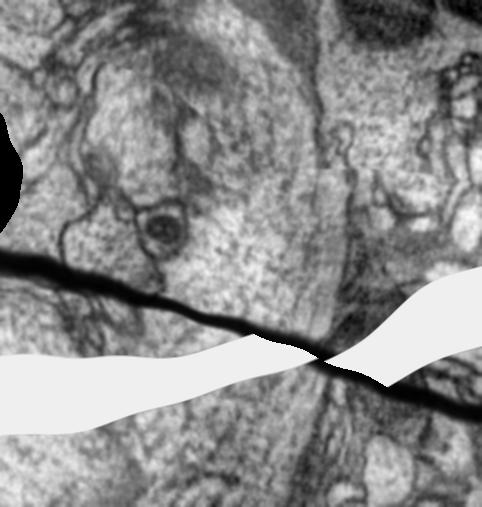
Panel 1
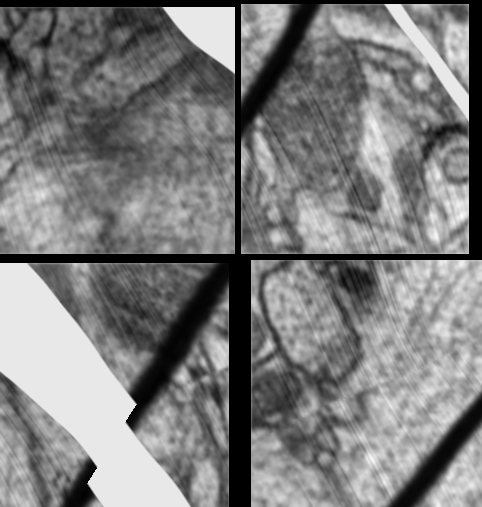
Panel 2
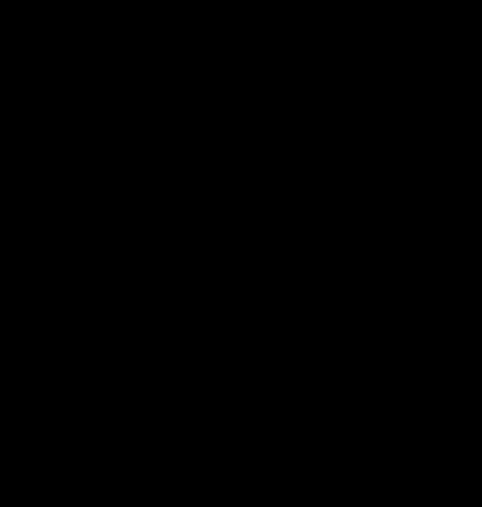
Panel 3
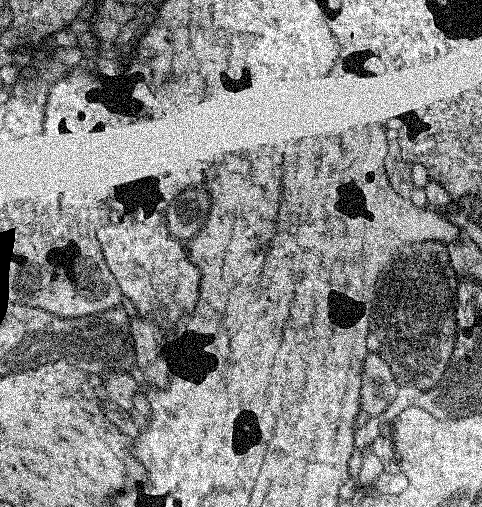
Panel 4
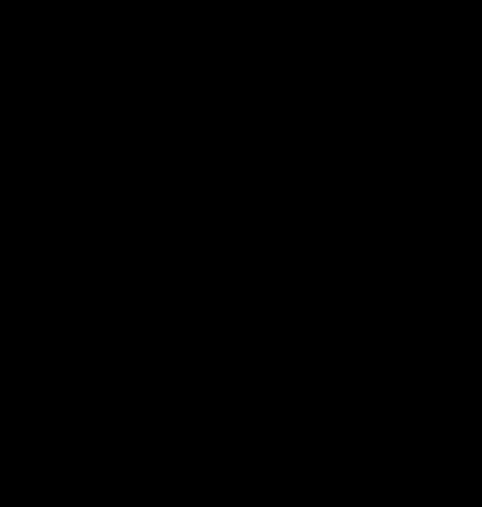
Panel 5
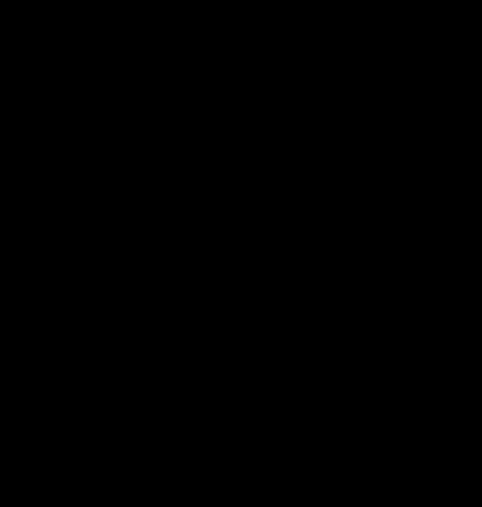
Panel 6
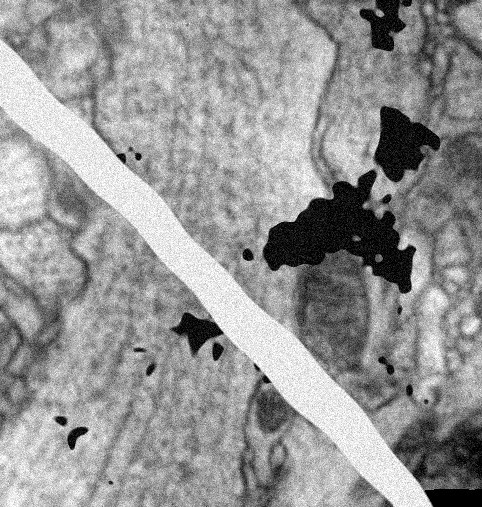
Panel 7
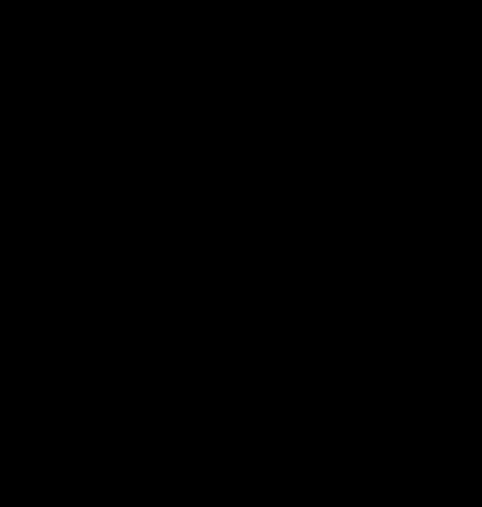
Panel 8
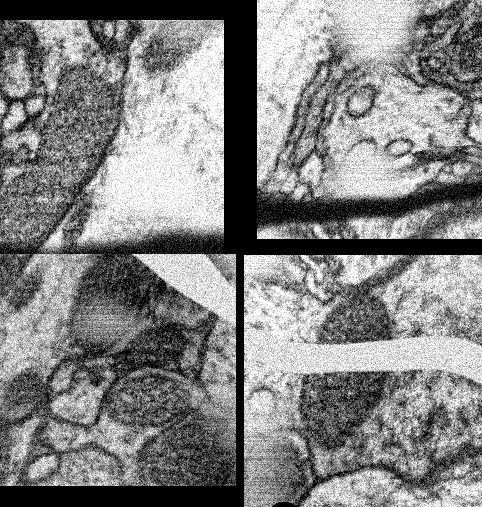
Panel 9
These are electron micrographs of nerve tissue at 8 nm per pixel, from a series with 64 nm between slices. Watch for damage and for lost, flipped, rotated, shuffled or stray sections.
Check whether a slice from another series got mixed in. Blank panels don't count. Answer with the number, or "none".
9

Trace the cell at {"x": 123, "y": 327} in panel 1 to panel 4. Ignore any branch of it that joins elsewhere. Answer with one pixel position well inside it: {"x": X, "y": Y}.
{"x": 151, "y": 348}

